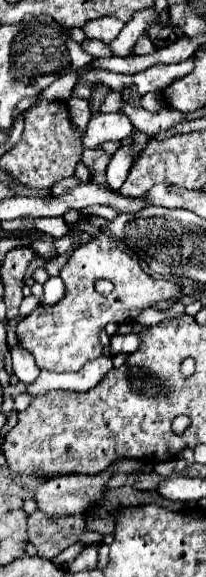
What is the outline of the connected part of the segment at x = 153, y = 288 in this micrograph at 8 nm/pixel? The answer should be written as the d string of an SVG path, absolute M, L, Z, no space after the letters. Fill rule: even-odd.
M99 234L89 244L79 246L61 268L65 282L65 296L53 306L37 306L27 318L17 324L17 340L27 348L37 366L51 372L79 372L89 360L103 354L99 332L109 324L135 324L143 310L159 300L181 296L181 286L171 280L157 280L143 272L137 260L121 250L113 238ZM99 278L111 278L115 286L111 294L103 296L95 290Z

